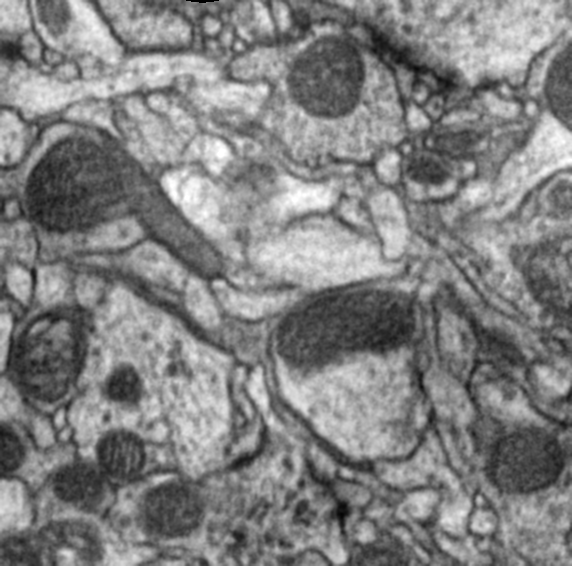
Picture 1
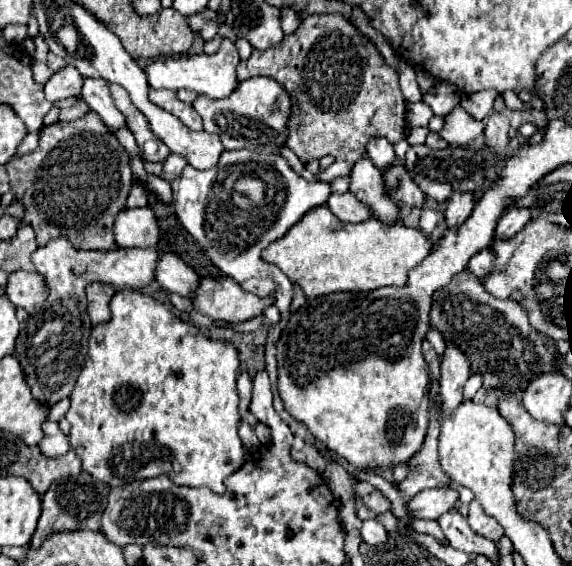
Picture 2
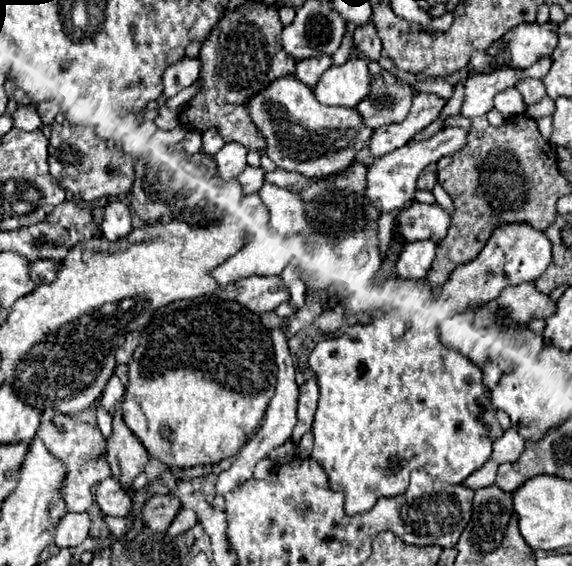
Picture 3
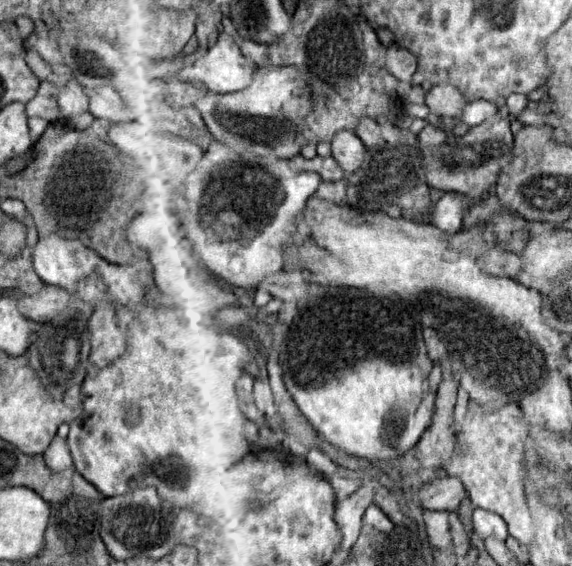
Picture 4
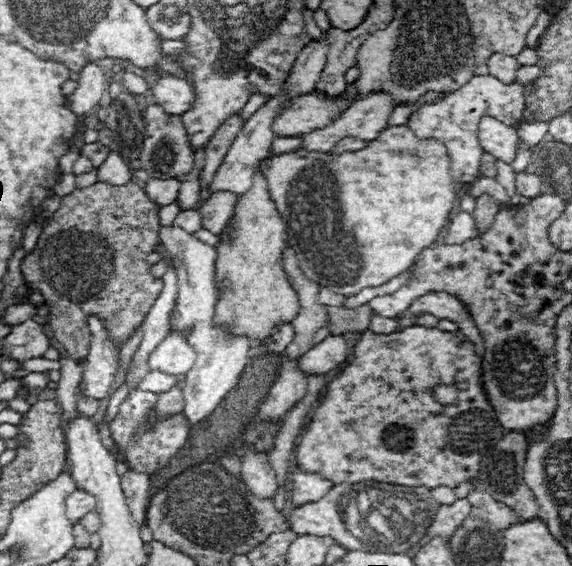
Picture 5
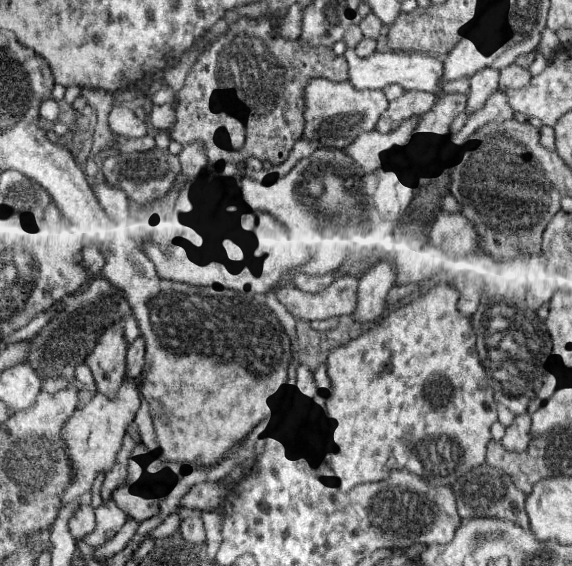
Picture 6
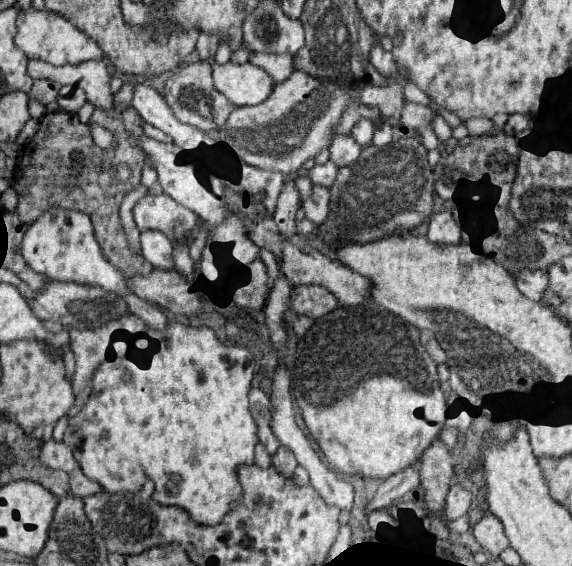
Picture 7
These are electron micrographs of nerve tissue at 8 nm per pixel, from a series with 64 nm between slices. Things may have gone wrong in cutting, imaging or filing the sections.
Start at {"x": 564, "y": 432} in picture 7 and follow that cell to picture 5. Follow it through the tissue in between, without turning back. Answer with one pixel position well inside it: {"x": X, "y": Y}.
{"x": 345, "y": 6}

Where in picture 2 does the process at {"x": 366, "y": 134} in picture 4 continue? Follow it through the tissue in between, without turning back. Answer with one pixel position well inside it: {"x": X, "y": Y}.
{"x": 381, "y": 153}

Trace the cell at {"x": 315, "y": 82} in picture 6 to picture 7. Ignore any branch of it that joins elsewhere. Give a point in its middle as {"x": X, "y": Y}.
{"x": 299, "y": 120}

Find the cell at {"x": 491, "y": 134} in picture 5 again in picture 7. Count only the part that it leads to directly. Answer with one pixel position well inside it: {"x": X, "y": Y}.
{"x": 458, "y": 502}

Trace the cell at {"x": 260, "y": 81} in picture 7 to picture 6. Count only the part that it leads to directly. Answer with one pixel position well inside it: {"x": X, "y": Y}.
{"x": 417, "y": 72}

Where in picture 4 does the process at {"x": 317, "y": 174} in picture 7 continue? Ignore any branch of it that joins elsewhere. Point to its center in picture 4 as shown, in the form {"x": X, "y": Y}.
{"x": 330, "y": 172}

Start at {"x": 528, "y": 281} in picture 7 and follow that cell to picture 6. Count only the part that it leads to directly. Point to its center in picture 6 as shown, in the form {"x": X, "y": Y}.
{"x": 92, "y": 256}

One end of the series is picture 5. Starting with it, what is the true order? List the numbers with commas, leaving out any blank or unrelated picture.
5, 1, 6, 2, 4, 3, 7

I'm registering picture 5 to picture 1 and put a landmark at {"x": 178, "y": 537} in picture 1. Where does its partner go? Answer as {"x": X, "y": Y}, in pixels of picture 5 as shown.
{"x": 549, "y": 366}

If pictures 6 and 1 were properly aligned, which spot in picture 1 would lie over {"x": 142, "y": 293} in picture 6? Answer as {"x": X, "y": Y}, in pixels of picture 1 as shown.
{"x": 421, "y": 294}

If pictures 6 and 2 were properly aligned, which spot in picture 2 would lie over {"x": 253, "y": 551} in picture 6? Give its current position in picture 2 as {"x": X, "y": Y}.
{"x": 310, "y": 552}

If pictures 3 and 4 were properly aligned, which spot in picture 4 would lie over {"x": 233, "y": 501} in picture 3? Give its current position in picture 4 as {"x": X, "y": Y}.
{"x": 329, "y": 497}

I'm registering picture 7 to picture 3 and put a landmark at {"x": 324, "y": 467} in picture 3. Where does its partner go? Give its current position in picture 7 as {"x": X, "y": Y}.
{"x": 240, "y": 472}

